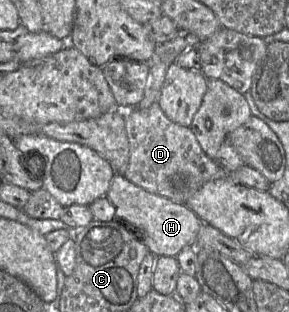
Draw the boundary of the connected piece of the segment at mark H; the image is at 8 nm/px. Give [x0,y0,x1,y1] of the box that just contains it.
[106,173,203,257]

